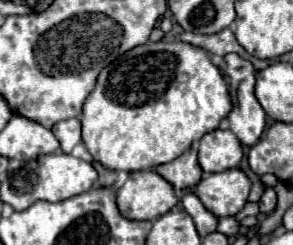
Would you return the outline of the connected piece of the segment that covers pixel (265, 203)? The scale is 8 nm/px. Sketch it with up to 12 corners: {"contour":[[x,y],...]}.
{"contour":[[268,187],[258,201],[262,213],[272,213],[276,207],[276,191]]}

